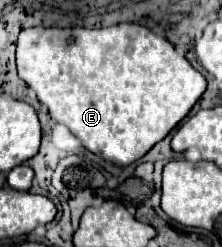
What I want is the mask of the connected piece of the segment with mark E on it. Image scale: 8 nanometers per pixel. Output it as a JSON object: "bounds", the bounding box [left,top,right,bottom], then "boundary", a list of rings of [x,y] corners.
{"bounds":[16,22,206,166],"boundary":[[[122,22],[122,24],[116,24],[116,26],[108,26],[108,28],[26,28],[20,32],[18,36],[18,50],[16,50],[16,64],[18,64],[18,74],[20,78],[36,92],[38,100],[48,108],[50,116],[68,126],[72,130],[72,134],[82,142],[82,146],[98,156],[102,156],[104,160],[110,160],[118,166],[128,166],[136,160],[140,160],[156,142],[160,142],[172,128],[178,126],[178,122],[192,110],[192,106],[198,102],[198,98],[204,94],[206,90],[206,78],[192,68],[192,64],[180,56],[174,46],[162,38],[162,36],[156,36],[152,30],[148,30],[146,26],[140,26],[140,24],[128,24],[128,22]]]}

